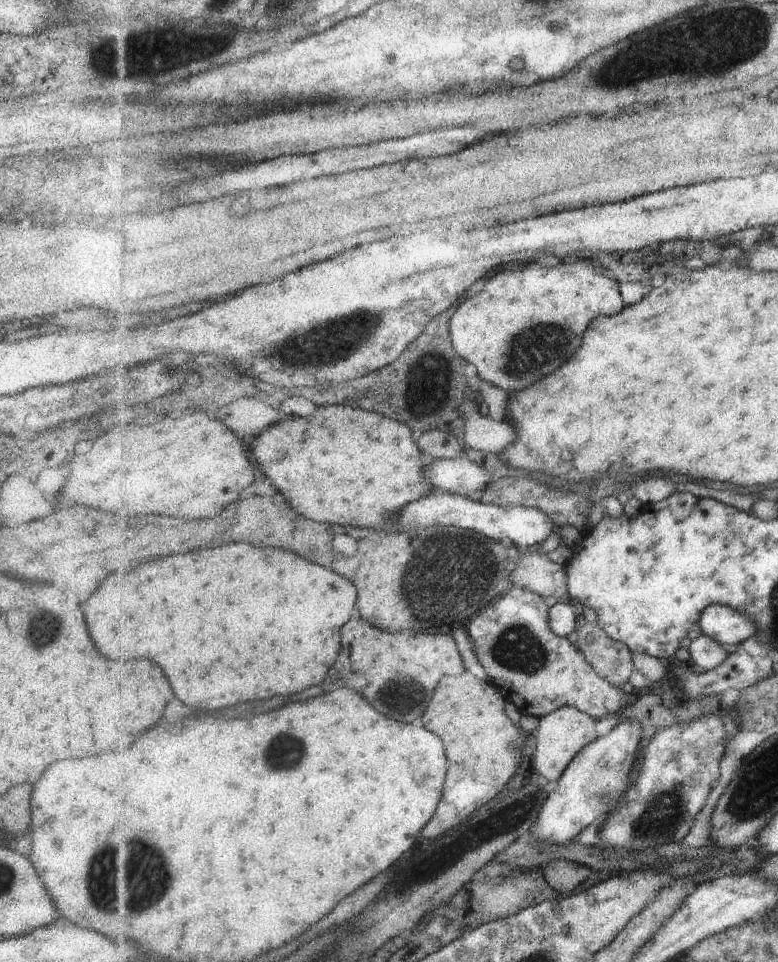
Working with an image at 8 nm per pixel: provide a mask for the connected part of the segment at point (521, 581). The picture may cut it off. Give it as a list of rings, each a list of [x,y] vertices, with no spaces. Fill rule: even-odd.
[[[522,551],[524,555],[513,571],[514,585],[530,588],[543,598],[553,596],[568,600],[570,597],[565,564],[552,562],[546,555],[537,554],[536,551]]]

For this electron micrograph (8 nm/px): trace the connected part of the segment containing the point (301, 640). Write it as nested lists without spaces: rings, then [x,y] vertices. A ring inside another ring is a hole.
[[[227,544],[221,548],[213,548],[213,550],[199,550],[199,552],[191,552],[191,554],[179,554],[179,556],[151,560],[151,562],[137,566],[131,574],[109,574],[99,584],[99,588],[89,596],[89,600],[85,602],[83,618],[85,618],[85,624],[89,626],[89,636],[91,636],[99,654],[103,654],[109,660],[149,658],[149,660],[157,662],[159,666],[163,666],[163,672],[167,674],[167,680],[171,682],[171,686],[175,686],[175,696],[181,698],[181,702],[201,708],[201,710],[205,710],[205,708],[211,710],[211,708],[235,706],[239,702],[255,702],[255,700],[265,700],[265,698],[273,698],[273,696],[293,694],[293,692],[301,692],[305,688],[321,684],[325,680],[327,672],[331,670],[331,666],[339,658],[341,628],[345,626],[345,622],[349,622],[353,618],[353,612],[357,606],[358,588],[348,578],[335,571],[331,572],[331,570],[325,570],[317,564],[311,564],[291,551],[273,550],[273,547],[259,550],[249,544]]]

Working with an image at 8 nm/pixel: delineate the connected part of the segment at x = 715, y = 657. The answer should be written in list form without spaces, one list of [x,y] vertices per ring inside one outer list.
[[[703,634],[693,639],[687,649],[690,653],[689,663],[707,672],[720,667],[728,657],[719,641]]]

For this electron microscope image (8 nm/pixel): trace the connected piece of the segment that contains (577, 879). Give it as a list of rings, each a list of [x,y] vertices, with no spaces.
[[[553,859],[540,868],[547,882],[562,896],[576,892],[576,888],[587,880],[593,869],[566,859]]]

